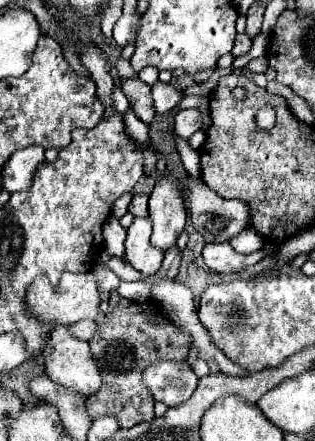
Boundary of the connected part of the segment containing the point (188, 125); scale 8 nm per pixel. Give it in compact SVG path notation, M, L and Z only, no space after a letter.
M187 108L187 110L179 110L175 114L175 134L189 140L193 132L197 132L201 128L201 114L197 108Z

